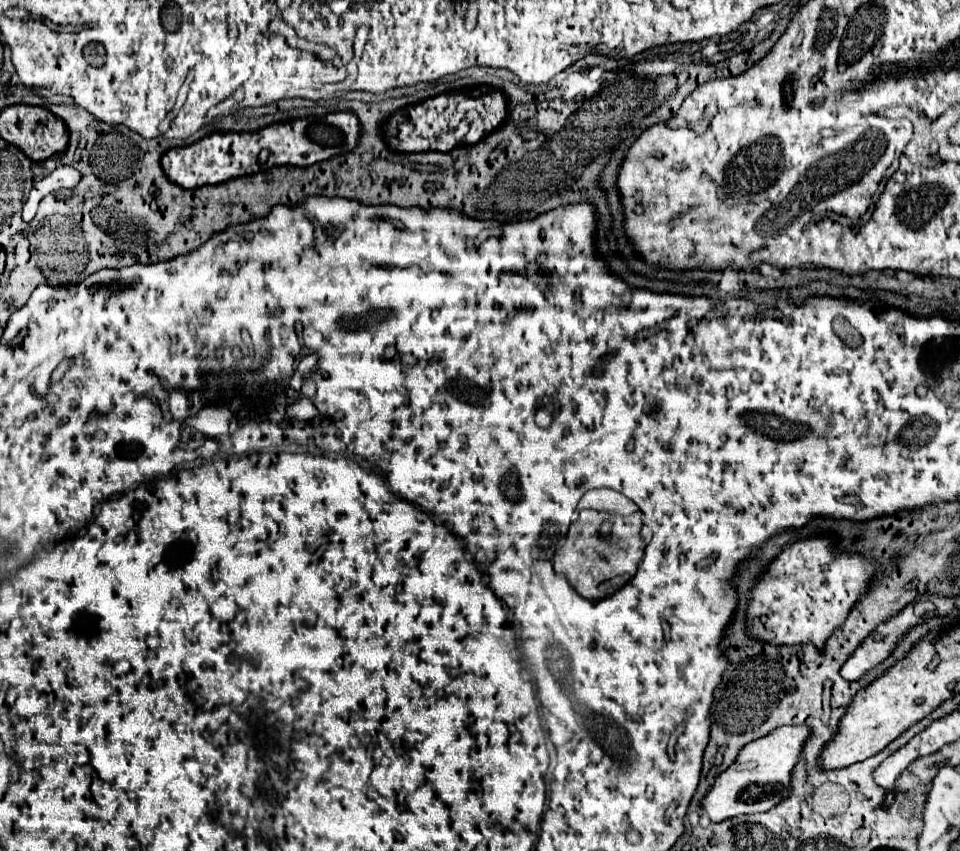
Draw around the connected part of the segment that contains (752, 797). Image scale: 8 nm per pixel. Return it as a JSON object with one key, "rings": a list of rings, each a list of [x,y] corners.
{"rings":[[[781,727],[769,733],[765,739],[757,739],[741,749],[737,761],[719,775],[711,791],[703,799],[703,811],[711,821],[725,821],[737,815],[763,813],[779,805],[791,795],[791,771],[797,765],[805,741],[811,737],[811,727]]]}

